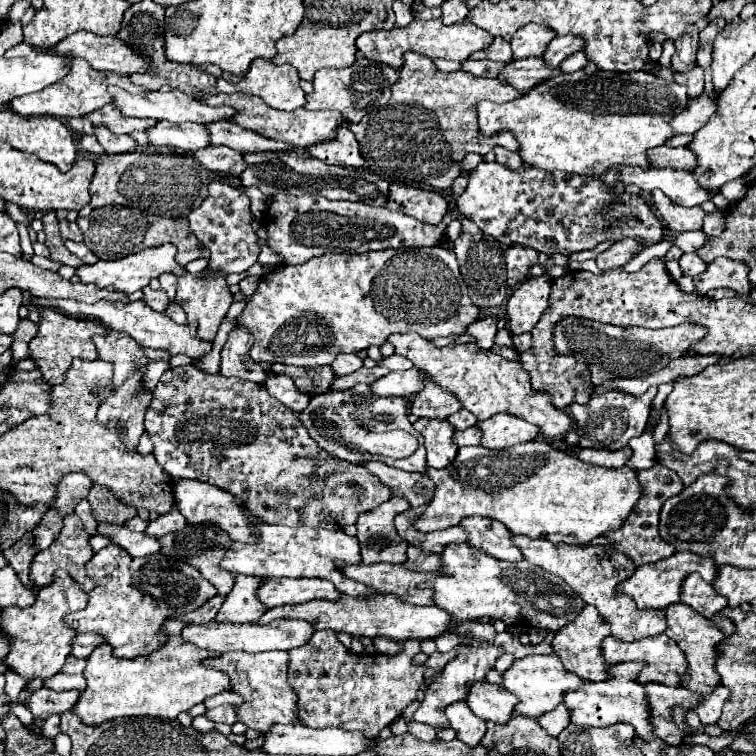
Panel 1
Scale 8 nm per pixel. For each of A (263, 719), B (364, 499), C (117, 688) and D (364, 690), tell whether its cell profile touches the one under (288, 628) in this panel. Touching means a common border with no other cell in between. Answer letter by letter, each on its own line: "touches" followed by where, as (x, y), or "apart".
A: touches (253, 652)
B: apart
C: touches (194, 644)
D: touches (302, 644)

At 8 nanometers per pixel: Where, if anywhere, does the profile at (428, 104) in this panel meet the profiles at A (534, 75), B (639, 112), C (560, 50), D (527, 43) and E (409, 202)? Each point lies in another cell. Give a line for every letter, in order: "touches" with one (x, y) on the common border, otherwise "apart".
A: touches (509, 84)
B: touches (501, 131)
C: apart
D: apart
E: touches (417, 187)

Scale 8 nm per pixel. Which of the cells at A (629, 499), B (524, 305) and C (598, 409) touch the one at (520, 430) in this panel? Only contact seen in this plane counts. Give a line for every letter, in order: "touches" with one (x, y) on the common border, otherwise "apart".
A: touches (507, 447)
B: apart
C: apart

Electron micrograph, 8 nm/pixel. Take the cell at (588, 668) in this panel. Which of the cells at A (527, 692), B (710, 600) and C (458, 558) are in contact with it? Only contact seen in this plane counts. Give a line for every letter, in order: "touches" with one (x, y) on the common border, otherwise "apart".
A: touches (566, 668)
B: apart
C: touches (571, 621)

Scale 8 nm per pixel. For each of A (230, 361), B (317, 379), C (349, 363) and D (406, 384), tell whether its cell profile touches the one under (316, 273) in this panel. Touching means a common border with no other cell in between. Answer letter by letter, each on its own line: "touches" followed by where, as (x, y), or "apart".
A: touches (251, 346)
B: touches (297, 365)
C: touches (339, 353)
D: apart

